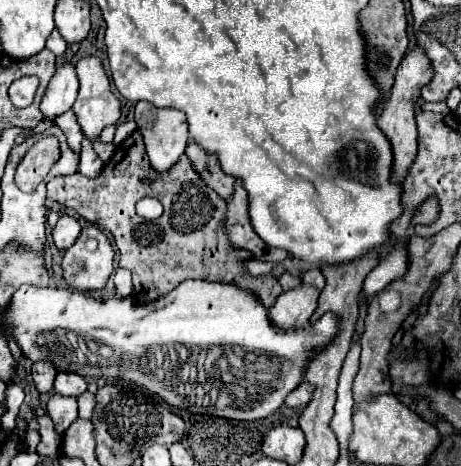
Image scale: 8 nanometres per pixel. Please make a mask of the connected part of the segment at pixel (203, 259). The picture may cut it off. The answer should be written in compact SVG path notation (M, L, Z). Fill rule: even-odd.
M139 130L117 146L117 152L97 178L87 178L79 172L73 176L53 178L47 182L47 198L75 210L91 224L99 224L99 228L105 228L115 236L115 244L121 254L119 266L133 274L131 298L137 304L151 302L189 278L239 284L259 296L267 308L271 308L283 292L273 274L251 276L247 272L245 264L253 258L251 252L235 248L225 232L227 200L205 184L185 154L167 172L153 174ZM141 178L151 178L153 184L143 186ZM145 196L161 200L165 208L161 218L145 220L135 212L135 204Z

